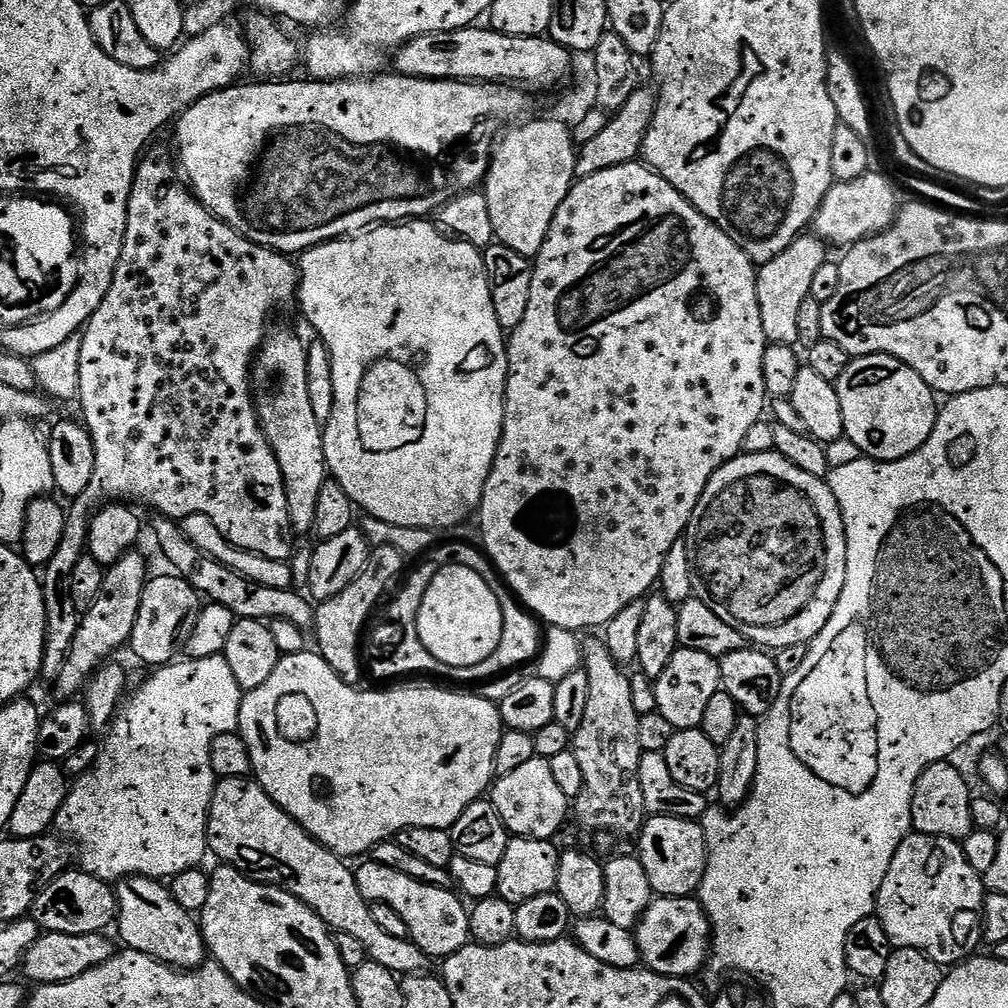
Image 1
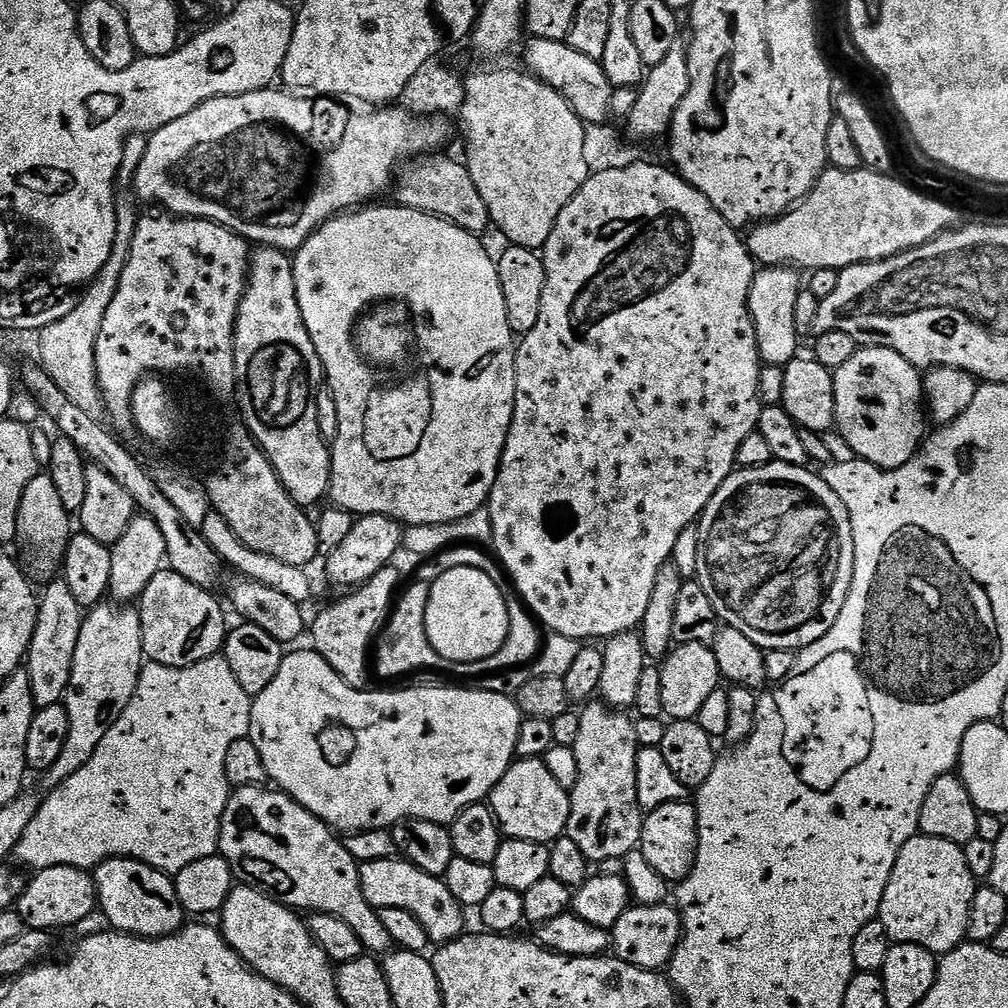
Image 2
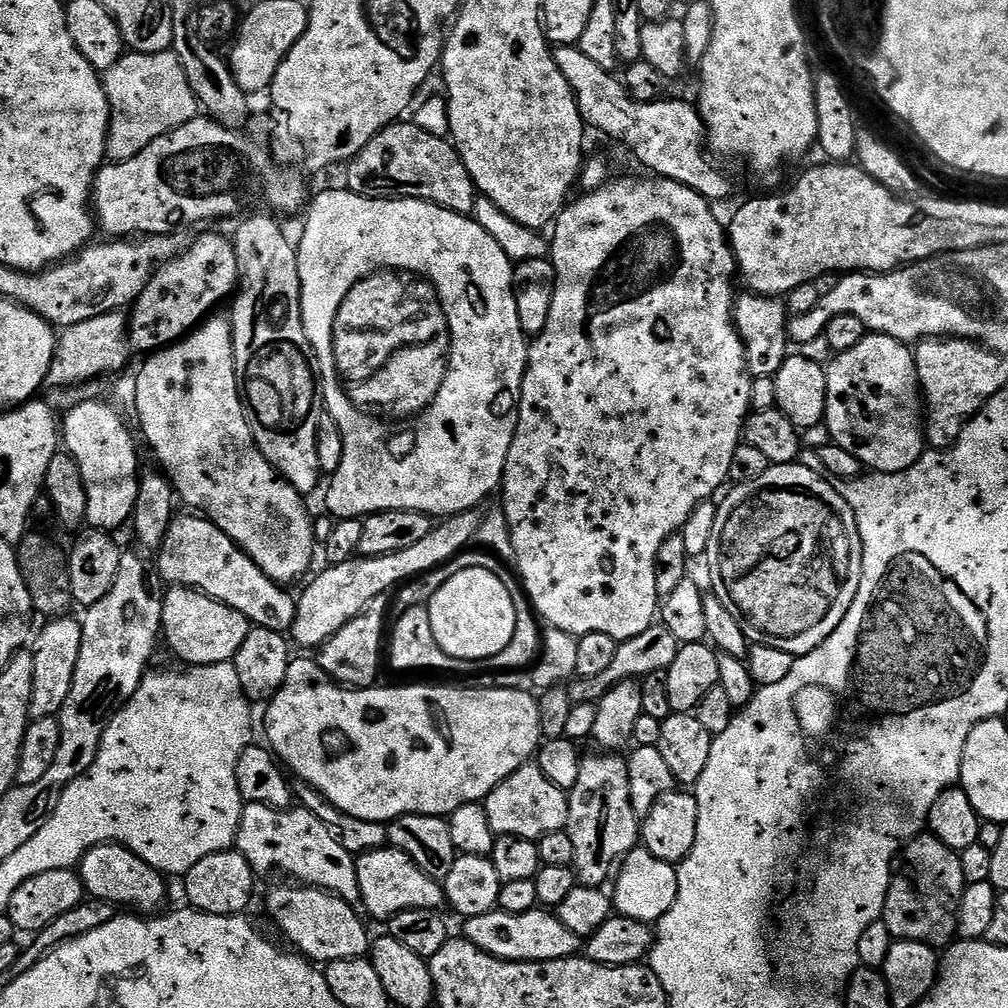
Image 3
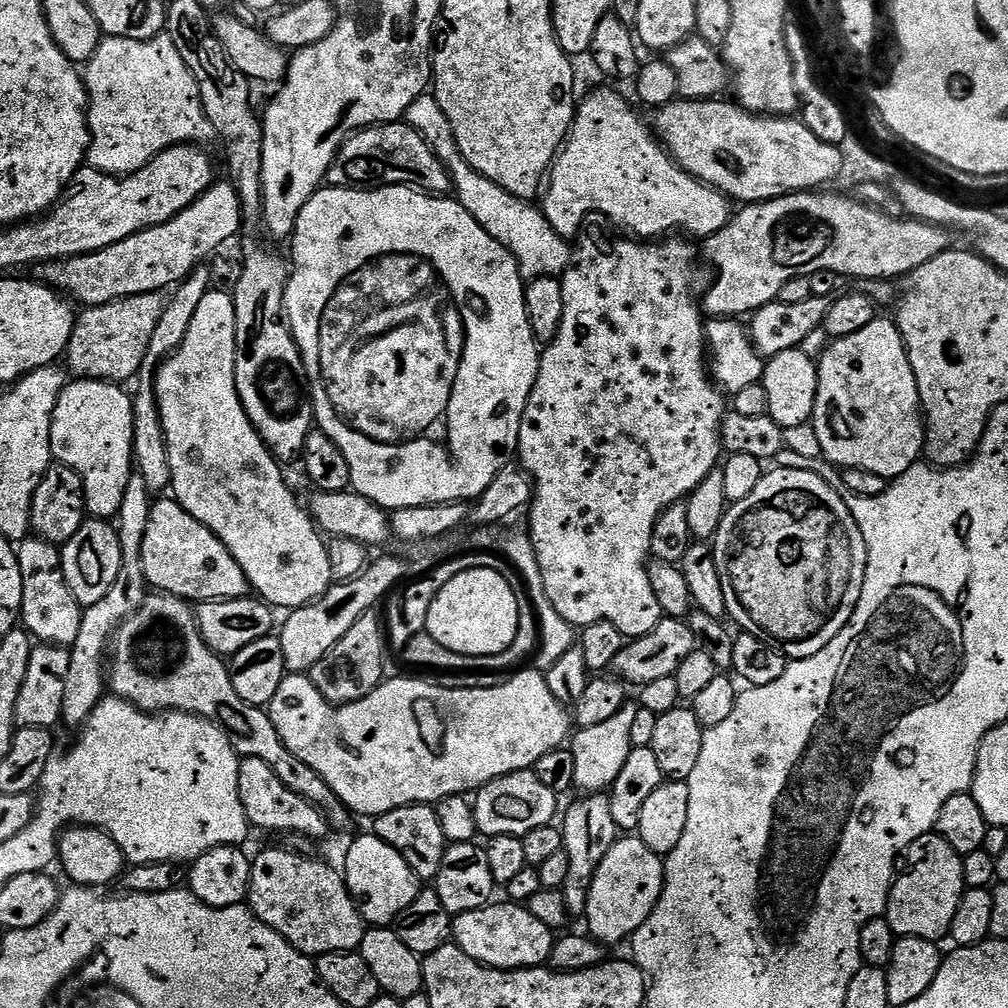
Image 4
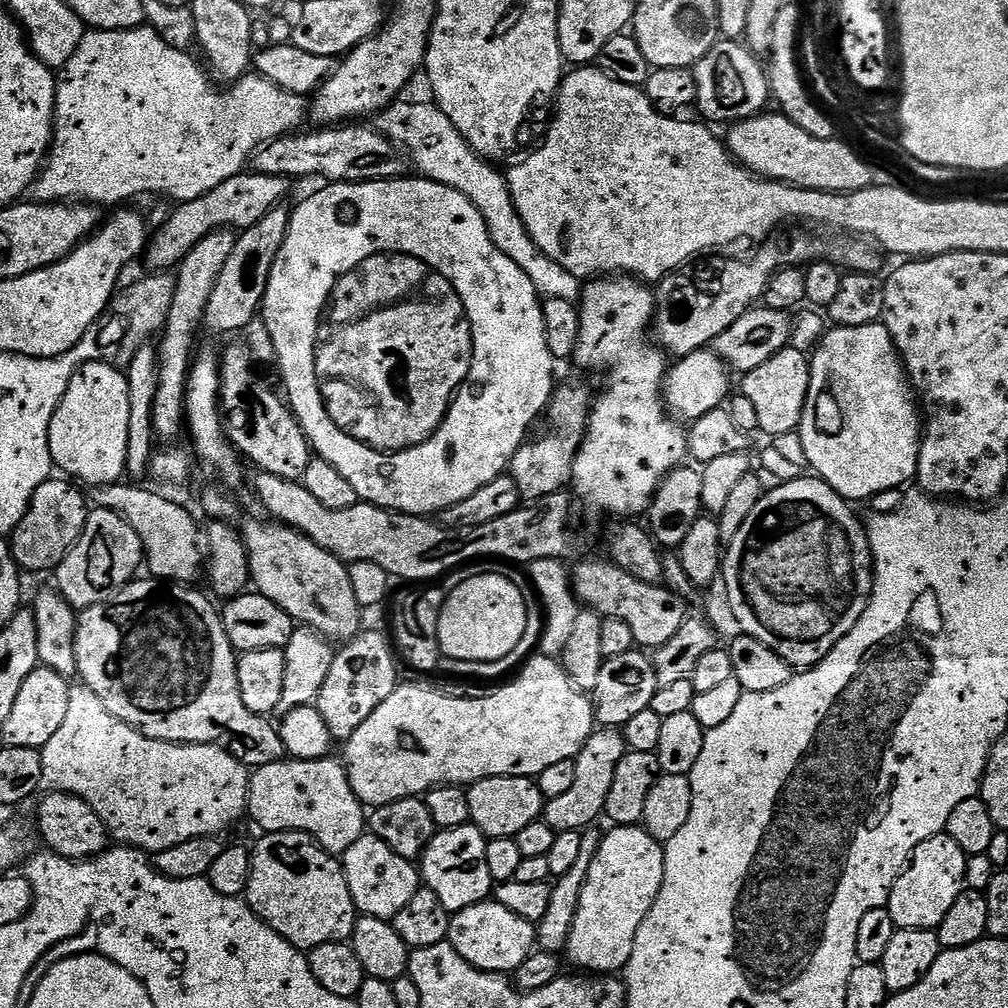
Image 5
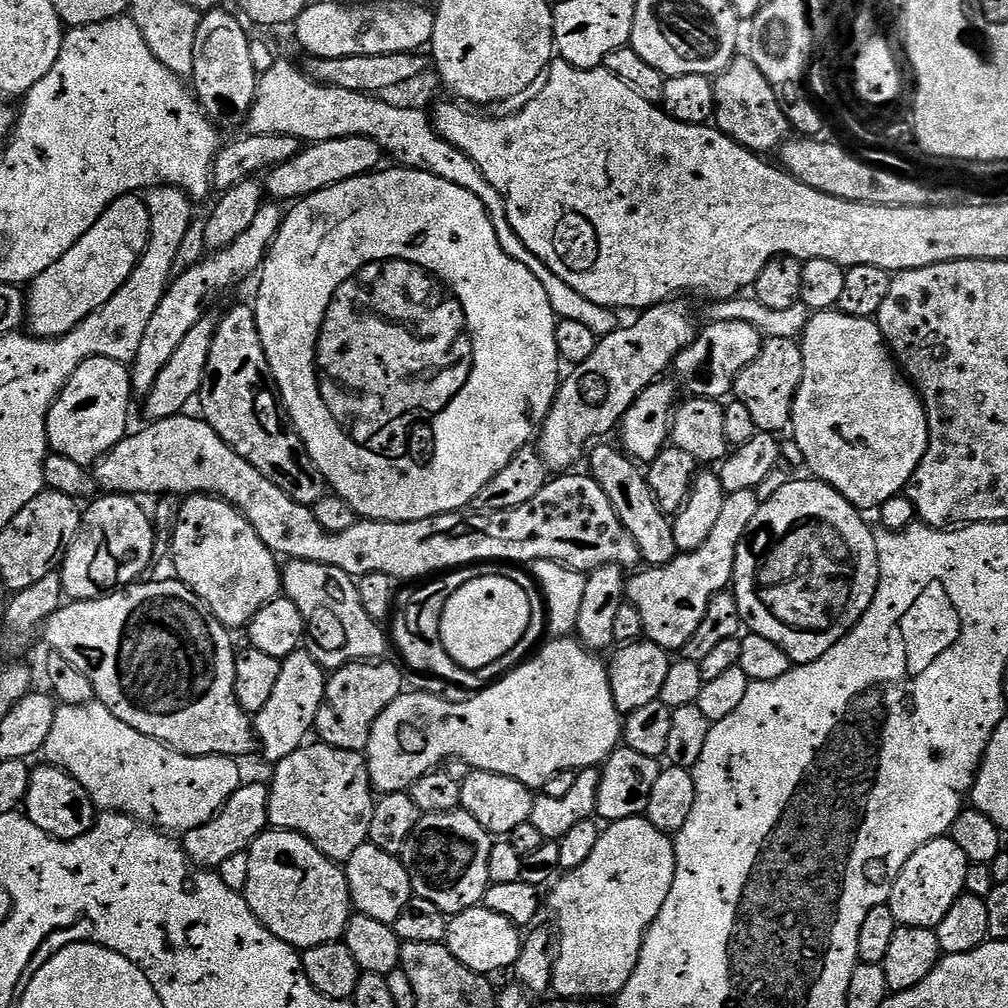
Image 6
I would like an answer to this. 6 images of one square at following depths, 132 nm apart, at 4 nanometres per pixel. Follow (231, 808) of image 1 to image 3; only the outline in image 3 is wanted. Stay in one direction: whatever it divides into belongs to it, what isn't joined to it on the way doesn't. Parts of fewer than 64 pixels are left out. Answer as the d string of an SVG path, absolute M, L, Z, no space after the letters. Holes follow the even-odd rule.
M245 803L234 848L243 854L253 873L260 874L267 868L277 868L293 876L288 877L293 881L334 892L347 904L360 904L360 887L356 881L357 857L348 852L342 842L330 838L330 830L326 830L316 815L304 808L272 808L269 804Z

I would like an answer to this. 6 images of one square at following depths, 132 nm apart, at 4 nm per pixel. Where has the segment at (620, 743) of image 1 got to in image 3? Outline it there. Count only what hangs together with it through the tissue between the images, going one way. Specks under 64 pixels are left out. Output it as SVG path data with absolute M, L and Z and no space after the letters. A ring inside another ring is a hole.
M620 754L585 755L580 761L578 780L567 793L568 823L566 831L573 843L572 864L576 879L581 885L599 888L608 876L608 867L615 865L625 854L637 847L642 840L642 824L630 806L630 782L628 781L628 761Z

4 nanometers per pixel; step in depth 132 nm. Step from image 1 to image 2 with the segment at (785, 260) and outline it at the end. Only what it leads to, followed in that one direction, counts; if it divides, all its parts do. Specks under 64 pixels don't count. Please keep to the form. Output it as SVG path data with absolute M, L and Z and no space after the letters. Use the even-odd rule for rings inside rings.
M764 266L756 273L748 291L748 309L752 315L752 325L756 331L756 341L760 351L760 359L764 364L786 365L797 359L800 348L801 333L796 330L794 322L794 305L798 303L798 294L802 291L801 273L792 266Z

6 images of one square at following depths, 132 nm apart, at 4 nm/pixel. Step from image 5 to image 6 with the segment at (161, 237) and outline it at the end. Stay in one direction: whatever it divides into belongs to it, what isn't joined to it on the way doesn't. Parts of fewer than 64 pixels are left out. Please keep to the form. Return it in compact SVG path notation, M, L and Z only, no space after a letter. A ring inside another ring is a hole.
M351 136L350 138L334 138L326 142L308 144L301 147L300 153L293 160L278 164L267 173L266 192L273 201L295 202L318 190L326 190L335 184L346 182L355 176L367 176L381 167L380 144L366 136Z

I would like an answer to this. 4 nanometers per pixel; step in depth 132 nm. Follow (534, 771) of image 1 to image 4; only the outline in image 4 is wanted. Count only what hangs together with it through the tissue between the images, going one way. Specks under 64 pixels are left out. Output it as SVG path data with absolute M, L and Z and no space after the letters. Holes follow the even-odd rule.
M535 771L511 772L499 776L475 793L477 833L484 838L494 836L523 838L530 830L538 830L538 826L546 826L557 819L556 800L557 793L548 789L544 783L538 782Z

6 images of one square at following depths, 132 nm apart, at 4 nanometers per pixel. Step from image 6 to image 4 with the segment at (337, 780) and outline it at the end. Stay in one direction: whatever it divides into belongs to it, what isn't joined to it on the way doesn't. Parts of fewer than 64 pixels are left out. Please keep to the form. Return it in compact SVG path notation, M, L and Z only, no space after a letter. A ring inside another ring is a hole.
M253 756L241 759L238 770L238 794L242 798L242 806L248 815L249 825L253 829L265 828L268 832L297 832L300 836L309 836L312 840L320 840L330 832L328 817L319 812L308 800L303 800L294 790L287 788L262 762Z

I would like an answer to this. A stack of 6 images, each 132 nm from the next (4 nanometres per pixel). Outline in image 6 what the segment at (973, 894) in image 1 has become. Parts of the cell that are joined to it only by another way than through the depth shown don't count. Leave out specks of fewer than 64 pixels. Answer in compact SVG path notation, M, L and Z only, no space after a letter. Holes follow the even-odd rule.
M939 836L936 840L926 842L912 857L906 866L902 866L902 874L892 887L888 899L888 907L892 909L897 925L906 928L936 929L946 918L946 910L954 906L959 896L965 895L964 883L968 869L966 854L948 836Z

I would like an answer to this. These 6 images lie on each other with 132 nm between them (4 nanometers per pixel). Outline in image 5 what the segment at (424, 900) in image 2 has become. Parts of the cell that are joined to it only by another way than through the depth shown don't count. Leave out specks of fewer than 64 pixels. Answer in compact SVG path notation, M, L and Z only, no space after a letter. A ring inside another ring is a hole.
M365 834L350 846L350 850L342 853L342 863L346 882L350 886L350 894L356 903L360 916L373 916L379 920L395 921L396 916L414 898L414 894L422 887L422 877L417 865L411 860L402 858L382 838Z

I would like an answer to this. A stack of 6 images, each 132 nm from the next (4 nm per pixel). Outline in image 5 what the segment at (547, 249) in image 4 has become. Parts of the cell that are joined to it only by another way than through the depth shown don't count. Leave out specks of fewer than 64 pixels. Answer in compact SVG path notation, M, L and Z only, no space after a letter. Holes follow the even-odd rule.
M393 102L379 113L378 130L387 136L395 145L412 155L412 160L421 168L427 179L438 182L442 186L450 186L458 190L468 199L482 214L486 226L492 235L494 246L510 258L510 262L518 262L522 270L526 270L526 278L534 282L537 292L544 298L566 298L579 301L582 291L581 277L570 274L558 262L554 262L543 252L530 238L522 218L512 201L512 195L508 189L508 181L503 171L499 172L495 163L489 162L479 156L468 145L466 138L458 134L454 122L446 118L446 114L435 103L428 104L400 104Z

